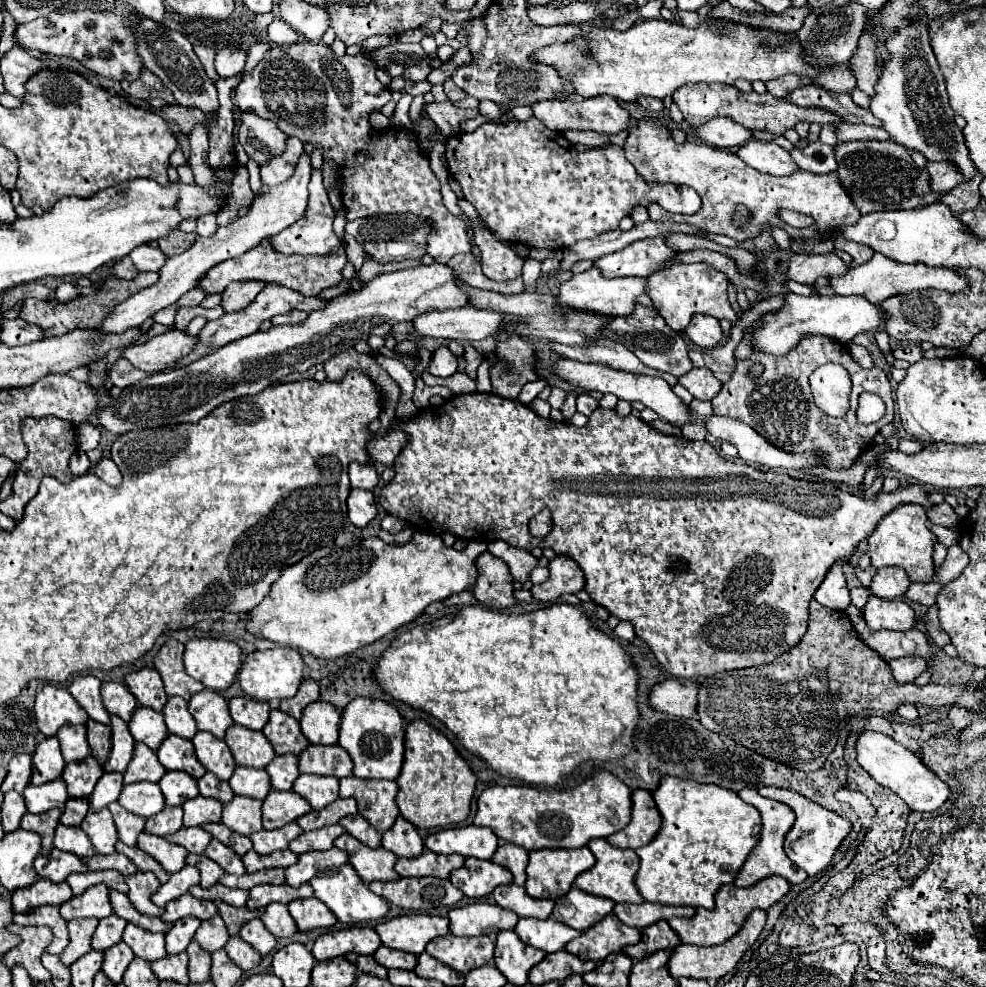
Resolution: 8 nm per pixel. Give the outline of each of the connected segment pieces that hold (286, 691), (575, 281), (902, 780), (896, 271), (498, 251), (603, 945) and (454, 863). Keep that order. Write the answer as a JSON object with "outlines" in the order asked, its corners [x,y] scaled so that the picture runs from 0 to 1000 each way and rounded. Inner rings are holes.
{"outlines":[[[[278,656],[270,660],[256,660],[249,664],[243,680],[241,680],[241,690],[245,700],[262,710],[286,710],[292,706],[298,706],[304,690],[306,690],[306,666],[302,664],[300,658],[294,656]]],[[[600,271],[588,279],[582,279],[578,285],[570,287],[566,297],[566,307],[580,313],[596,313],[602,317],[613,317],[619,321],[631,321],[643,315],[645,301],[655,295],[651,281],[631,281],[631,283],[615,283],[606,271]]],[[[874,741],[874,745],[868,751],[868,769],[882,787],[892,793],[895,797],[901,797],[905,803],[909,803],[925,822],[949,822],[957,816],[957,812],[963,805],[963,799],[957,791],[953,791],[939,775],[933,771],[933,767],[913,753],[909,753],[905,747],[888,741]]],[[[886,256],[886,260],[866,273],[862,273],[858,279],[842,285],[844,293],[848,295],[848,299],[874,299],[880,305],[892,309],[895,305],[913,299],[913,297],[923,297],[923,295],[935,295],[935,293],[953,293],[959,297],[974,297],[976,293],[980,293],[980,289],[984,289],[984,285],[980,285],[980,281],[976,281],[972,277],[972,273],[963,273],[963,271],[941,271],[935,266],[911,266],[911,264],[903,264],[903,260],[895,260],[895,256]]],[[[465,202],[465,210],[479,224],[481,248],[487,252],[487,260],[489,260],[487,268],[489,268],[491,279],[501,285],[517,285],[525,281],[529,277],[531,264],[513,246],[501,242],[501,238],[493,234],[483,212],[473,202]]],[[[621,925],[615,927],[606,937],[590,943],[588,949],[574,957],[574,964],[588,970],[590,974],[611,976],[619,966],[629,966],[633,959],[647,955],[651,945],[643,939],[635,939]]],[[[430,862],[428,866],[420,870],[404,870],[400,876],[400,882],[406,889],[432,889],[440,887],[446,891],[454,891],[460,880],[467,880],[471,876],[469,866],[444,866],[438,862]]]]}

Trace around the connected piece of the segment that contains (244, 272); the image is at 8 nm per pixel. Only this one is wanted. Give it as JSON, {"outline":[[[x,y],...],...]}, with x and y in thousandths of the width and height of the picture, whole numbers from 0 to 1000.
{"outline":[[[266,244],[264,248],[260,248],[258,252],[249,254],[243,260],[237,262],[229,262],[225,266],[221,266],[219,271],[215,271],[209,281],[205,283],[203,291],[213,299],[213,297],[221,297],[227,295],[235,285],[243,285],[243,283],[266,283],[270,287],[282,287],[288,291],[294,291],[306,299],[323,299],[327,293],[331,291],[339,291],[343,289],[343,275],[347,275],[347,271],[351,268],[351,256],[333,256],[331,260],[302,260],[302,258],[286,258],[282,254],[278,254],[274,250],[272,244]]]}

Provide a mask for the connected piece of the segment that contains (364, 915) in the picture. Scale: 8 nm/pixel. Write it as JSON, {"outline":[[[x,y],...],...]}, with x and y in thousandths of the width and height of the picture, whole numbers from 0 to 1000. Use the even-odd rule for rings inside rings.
{"outline":[[[349,874],[347,878],[343,878],[341,882],[329,884],[325,889],[318,889],[314,893],[316,901],[318,901],[318,909],[325,911],[327,915],[331,915],[335,919],[335,923],[343,929],[345,935],[351,937],[359,937],[359,935],[367,935],[367,933],[377,933],[377,931],[387,931],[394,925],[394,915],[389,909],[379,907],[373,897],[363,889],[363,884],[359,882],[359,878],[355,874]]]}

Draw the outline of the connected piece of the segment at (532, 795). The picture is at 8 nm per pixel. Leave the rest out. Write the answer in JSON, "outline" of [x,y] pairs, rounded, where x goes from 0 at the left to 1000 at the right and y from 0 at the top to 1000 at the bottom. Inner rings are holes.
{"outline":[[[600,779],[596,789],[584,797],[562,799],[562,797],[538,797],[538,795],[517,795],[517,797],[495,797],[485,807],[485,820],[481,836],[497,838],[505,850],[527,856],[535,862],[574,858],[592,858],[598,850],[617,848],[629,842],[641,824],[639,799],[615,779]]]}

